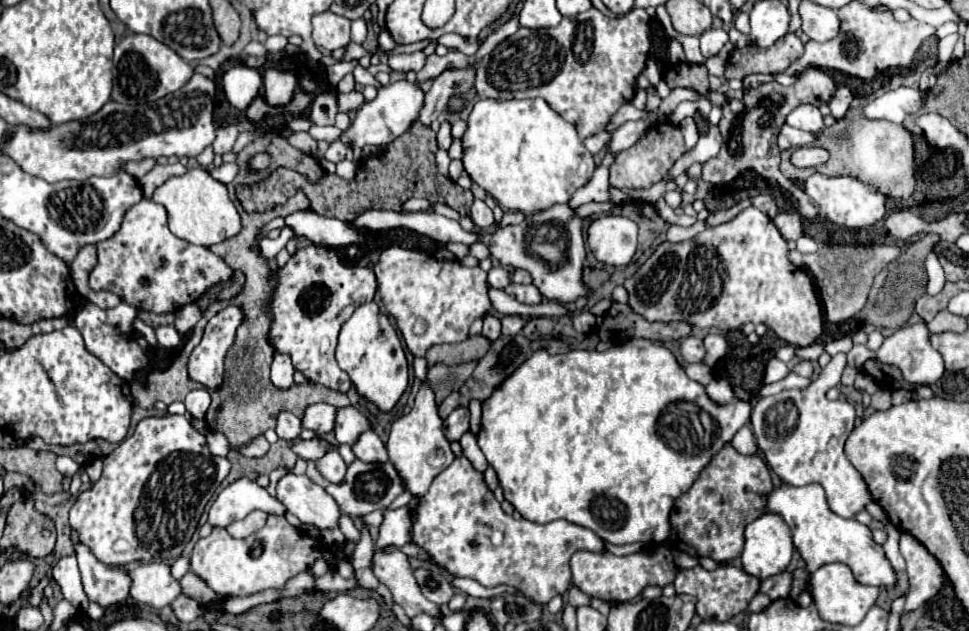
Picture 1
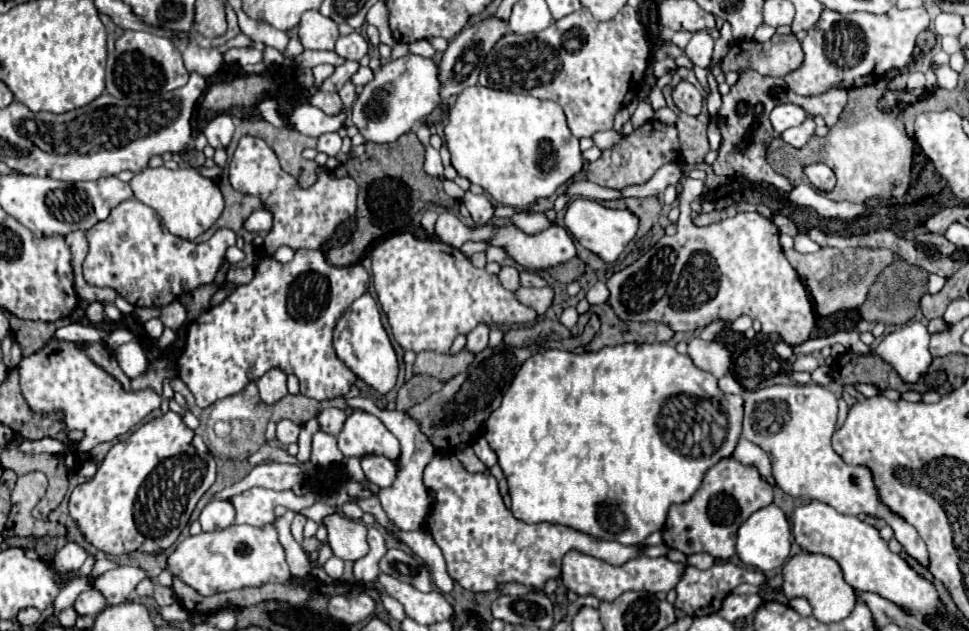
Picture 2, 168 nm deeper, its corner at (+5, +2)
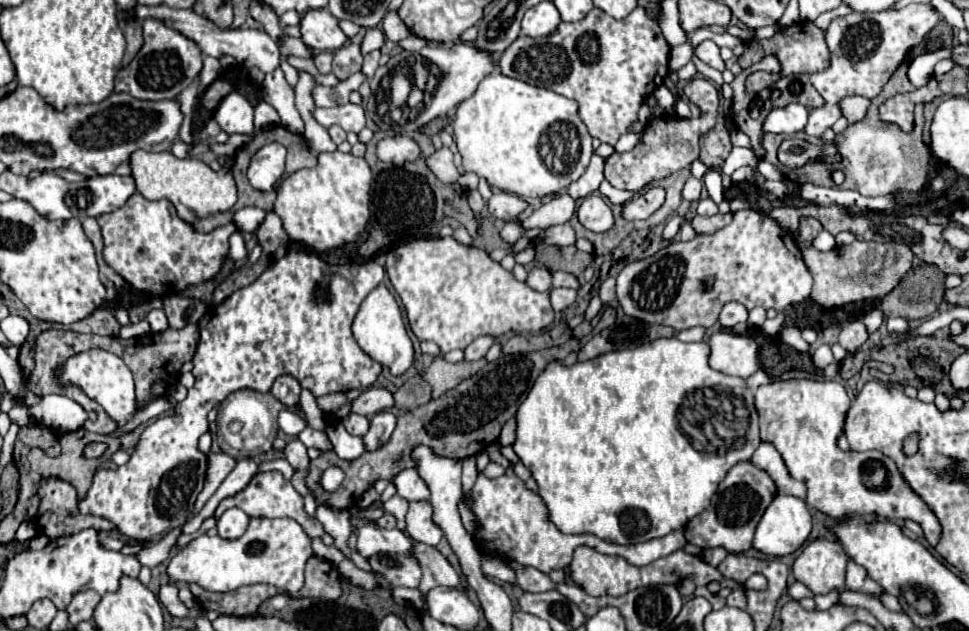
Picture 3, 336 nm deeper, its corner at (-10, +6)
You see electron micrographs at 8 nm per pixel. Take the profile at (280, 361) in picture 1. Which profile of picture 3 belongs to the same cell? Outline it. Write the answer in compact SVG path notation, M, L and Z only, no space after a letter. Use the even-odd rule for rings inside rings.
M279 375L271 387L271 393L275 395L275 399L279 399L283 405L295 405L299 403L299 393L301 393L301 385L299 381L295 381L295 377L291 375Z

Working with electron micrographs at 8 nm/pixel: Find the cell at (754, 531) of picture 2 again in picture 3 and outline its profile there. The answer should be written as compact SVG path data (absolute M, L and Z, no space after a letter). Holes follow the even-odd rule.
M777 495L755 529L753 547L771 557L785 557L789 553L795 553L807 541L809 533L811 533L811 515L807 511L805 501L791 495Z

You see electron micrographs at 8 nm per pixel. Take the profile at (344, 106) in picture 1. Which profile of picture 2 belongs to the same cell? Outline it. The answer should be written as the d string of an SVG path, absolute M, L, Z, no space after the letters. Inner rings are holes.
M314 93L312 97L310 97L310 103L314 105L314 107L318 107L318 109L322 109L324 113L328 113L328 115L336 115L340 109L342 109L342 103L340 103L340 97L338 97L338 93Z

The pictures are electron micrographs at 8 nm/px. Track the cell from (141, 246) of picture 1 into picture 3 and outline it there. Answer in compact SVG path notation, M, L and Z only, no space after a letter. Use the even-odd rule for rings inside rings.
M141 193L131 195L123 209L107 213L97 221L105 241L105 263L137 291L151 293L159 299L177 295L189 285L211 281L225 263L229 237L237 231L235 223L229 223L211 233L197 233L177 217L169 201L147 201Z

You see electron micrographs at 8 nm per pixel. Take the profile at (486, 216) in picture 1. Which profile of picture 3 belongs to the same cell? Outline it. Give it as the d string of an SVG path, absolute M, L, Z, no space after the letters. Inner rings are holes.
M495 191L491 195L491 199L487 201L487 207L489 207L491 217L495 217L495 219L515 221L519 217L519 213L525 211L527 201L521 199L521 197L517 197L517 195L505 193L505 191Z

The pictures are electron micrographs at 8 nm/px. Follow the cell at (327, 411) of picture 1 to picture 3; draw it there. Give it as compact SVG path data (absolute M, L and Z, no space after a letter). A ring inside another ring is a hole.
M349 413L341 423L351 435L359 435L359 437L363 437L369 429L369 419L363 415L357 415L357 413Z

